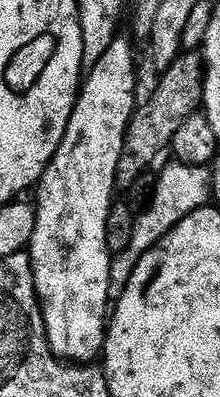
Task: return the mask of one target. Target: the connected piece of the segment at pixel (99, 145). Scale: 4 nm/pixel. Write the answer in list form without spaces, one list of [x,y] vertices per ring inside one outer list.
[[[116,37],[109,45],[109,49],[105,49],[105,53],[101,58],[96,63],[90,64],[79,89],[79,100],[75,102],[75,108],[69,117],[69,125],[65,129],[65,137],[61,141],[57,153],[51,158],[51,163],[45,169],[45,173],[38,181],[37,192],[39,191],[39,200],[34,200],[33,203],[35,208],[35,228],[33,229],[29,254],[31,256],[33,277],[35,278],[35,292],[39,295],[39,303],[43,306],[43,320],[45,321],[47,340],[51,346],[51,351],[56,359],[64,360],[71,365],[87,365],[102,356],[103,341],[107,334],[109,322],[109,304],[112,302],[109,297],[109,277],[111,276],[111,260],[113,256],[105,241],[105,225],[109,221],[109,213],[113,206],[111,194],[116,194],[117,191],[115,178],[119,176],[119,162],[125,145],[125,133],[137,106],[137,100],[135,100],[135,51],[131,48],[130,41],[123,38]]]

